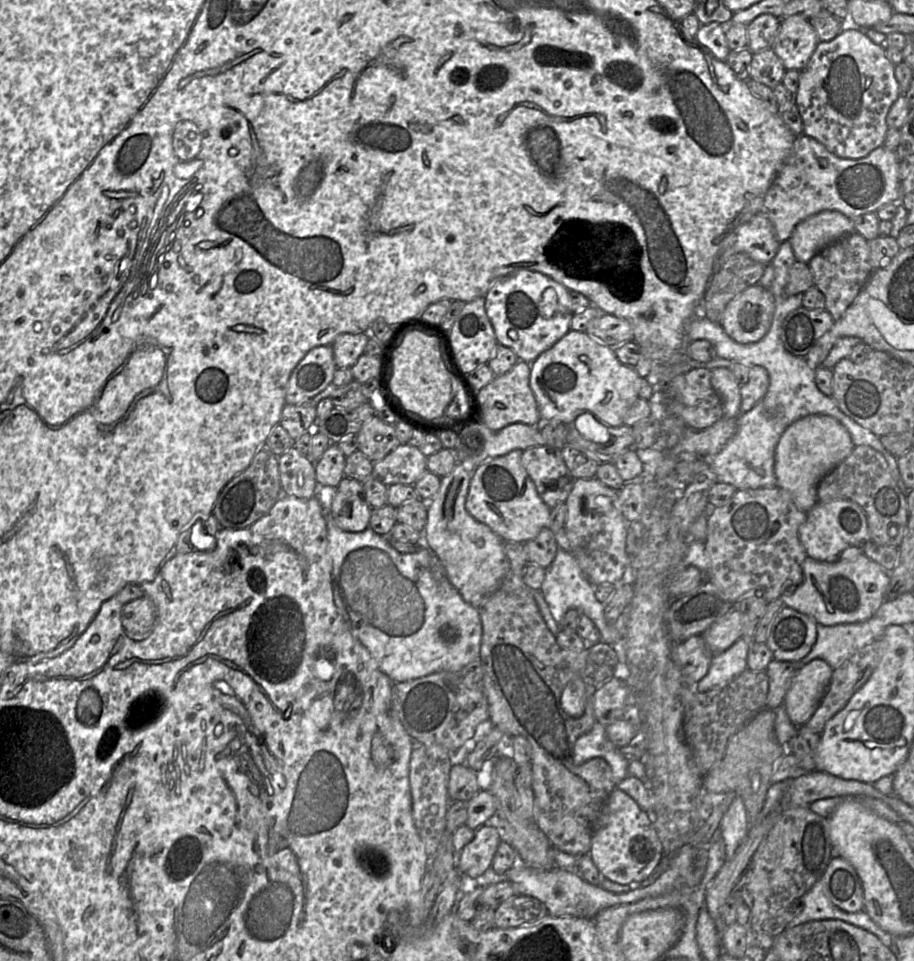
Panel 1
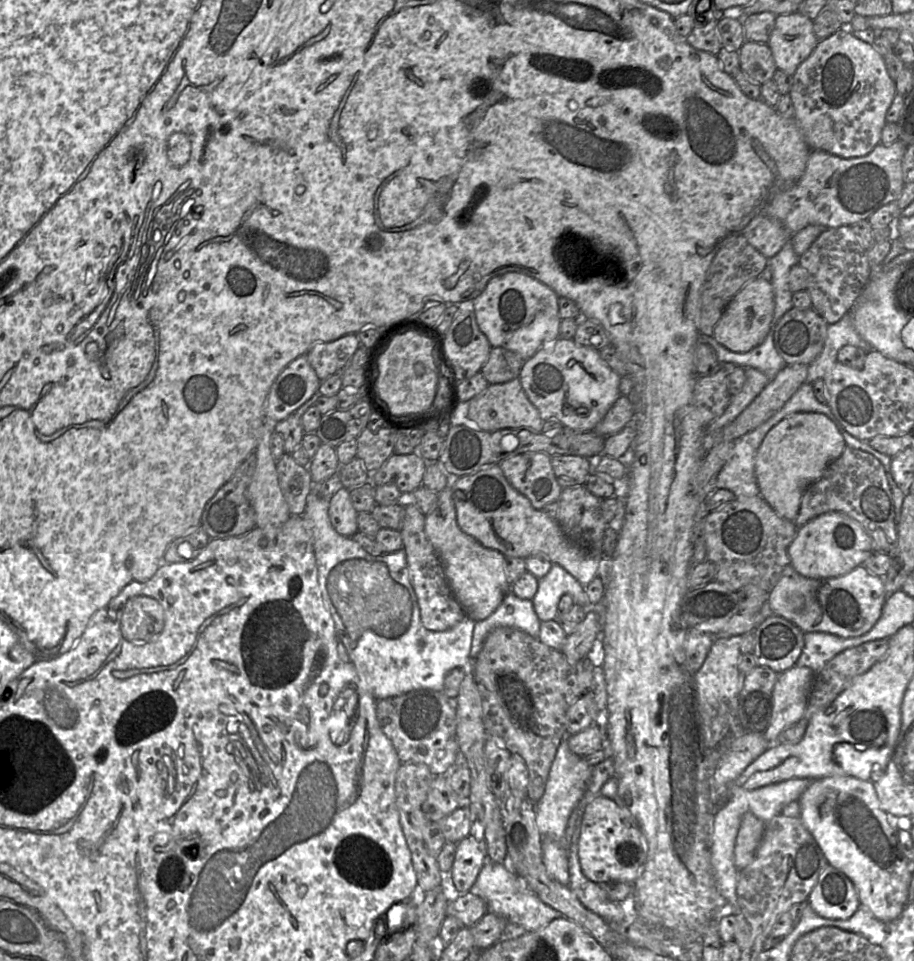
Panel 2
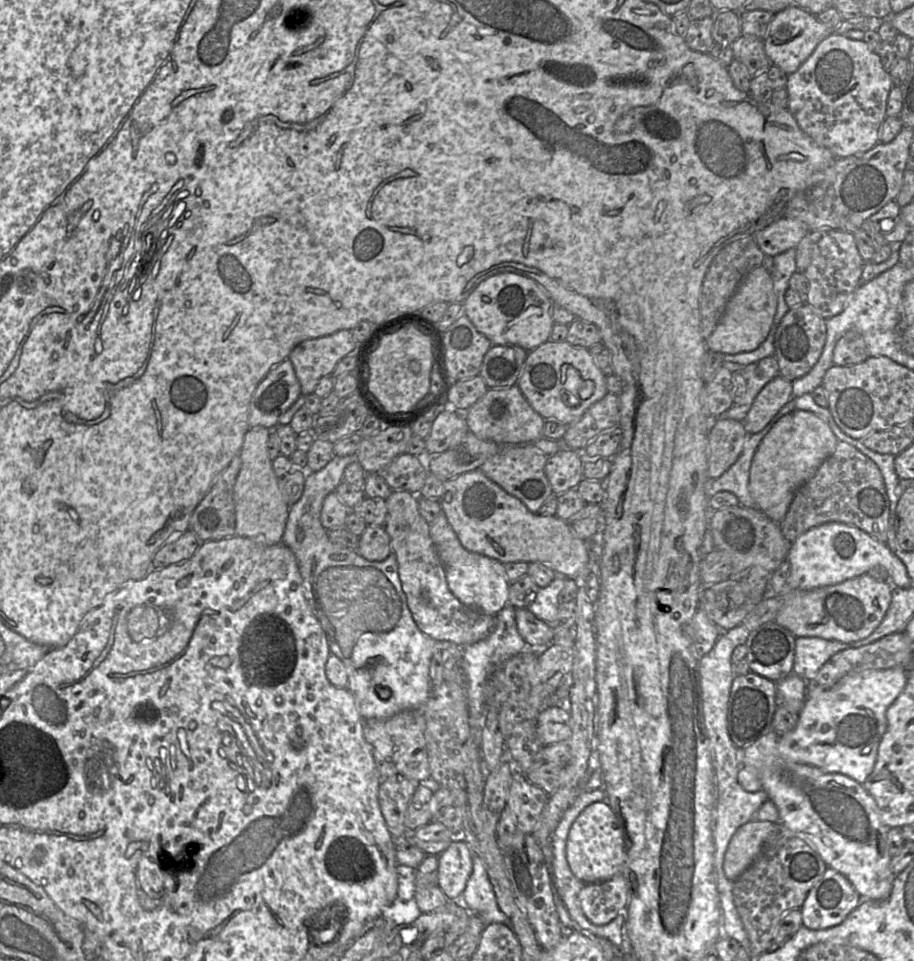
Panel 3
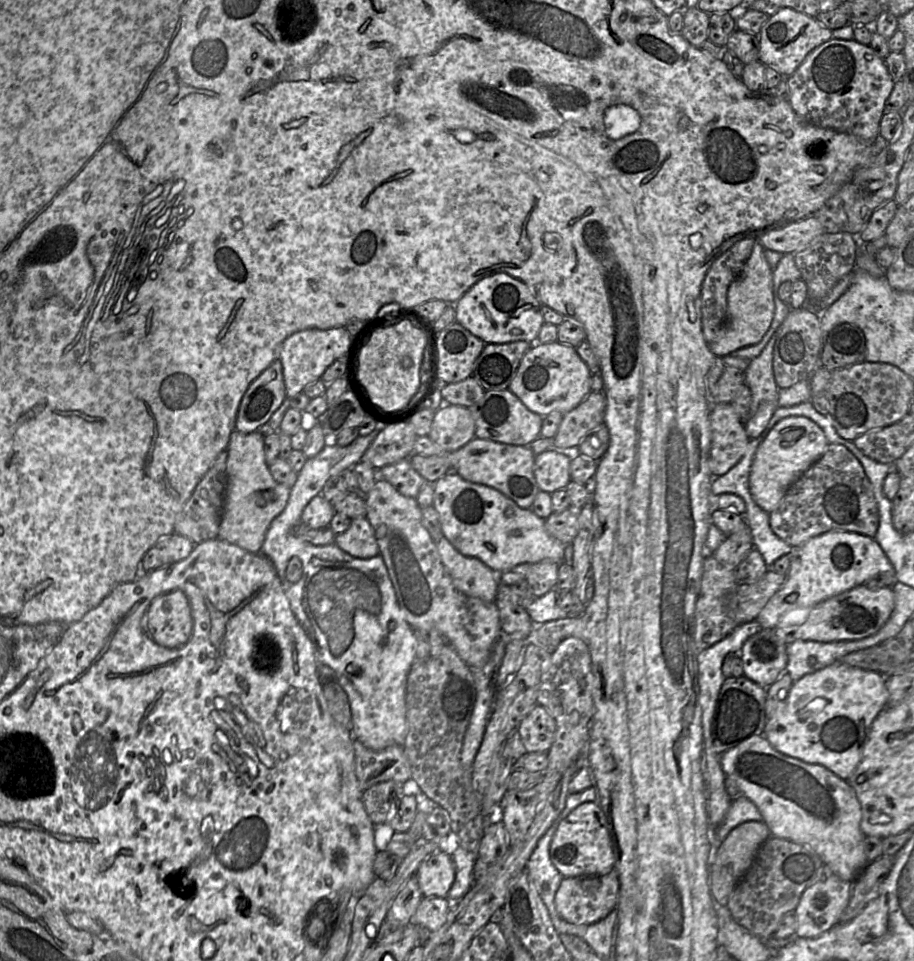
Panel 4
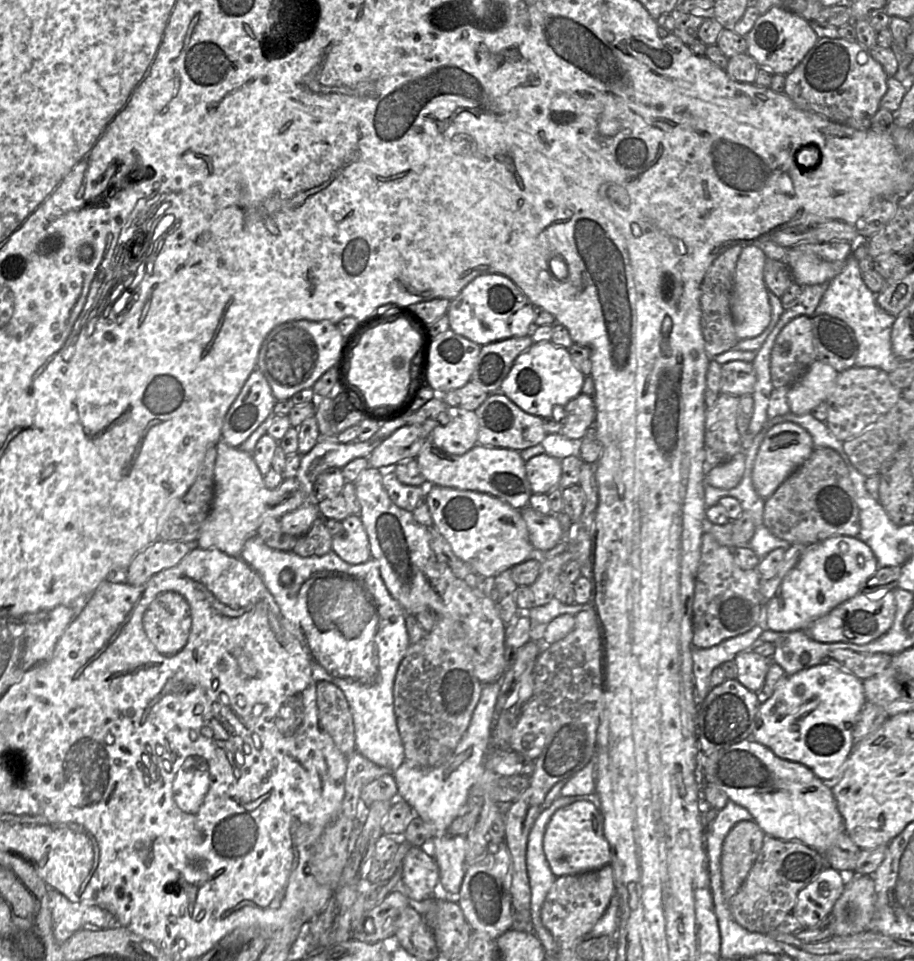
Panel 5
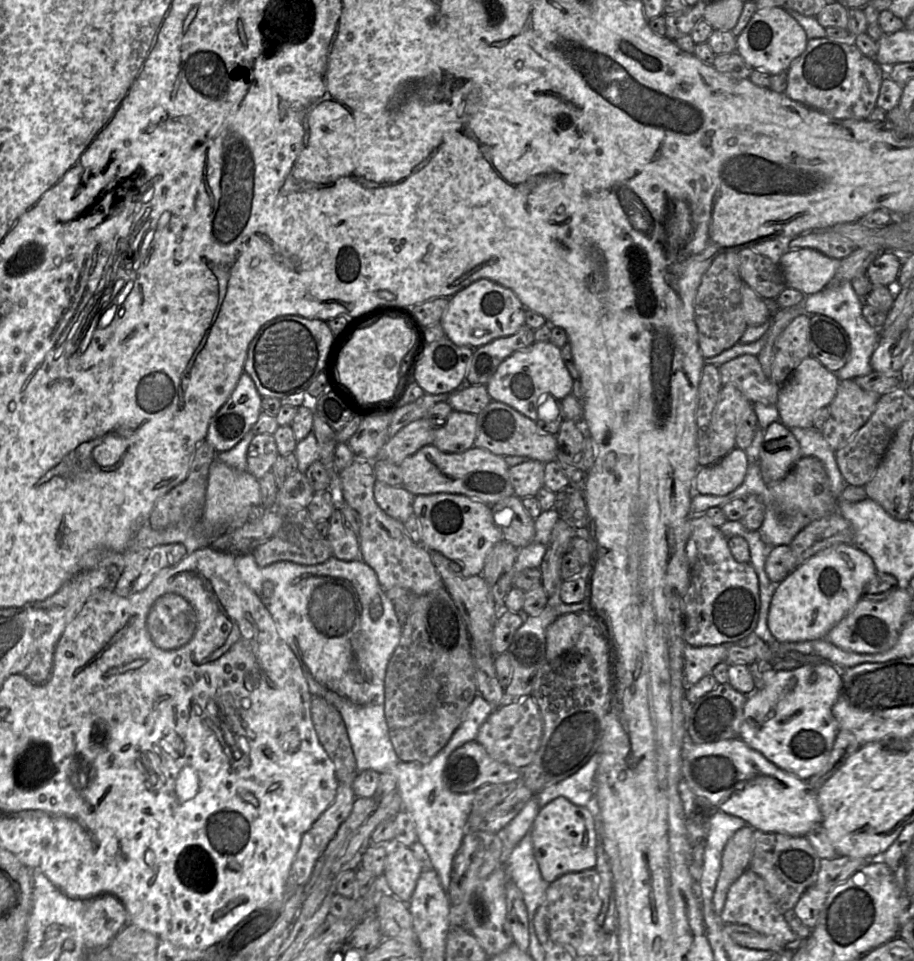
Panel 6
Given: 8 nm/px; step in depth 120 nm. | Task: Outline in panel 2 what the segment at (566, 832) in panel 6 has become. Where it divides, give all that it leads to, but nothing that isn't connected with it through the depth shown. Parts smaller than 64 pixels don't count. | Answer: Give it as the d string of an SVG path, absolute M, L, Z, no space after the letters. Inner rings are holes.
M601 794L586 806L580 825L578 856L581 870L589 880L633 883L642 874L647 855L647 839L627 808Z

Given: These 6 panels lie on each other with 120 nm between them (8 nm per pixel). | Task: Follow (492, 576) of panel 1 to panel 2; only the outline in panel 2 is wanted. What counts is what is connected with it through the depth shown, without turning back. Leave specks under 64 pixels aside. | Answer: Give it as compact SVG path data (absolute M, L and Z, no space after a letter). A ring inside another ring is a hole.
M451 484L438 492L435 507L425 516L425 533L443 564L448 584L465 614L475 621L489 617L511 590L505 556L484 547L458 526Z

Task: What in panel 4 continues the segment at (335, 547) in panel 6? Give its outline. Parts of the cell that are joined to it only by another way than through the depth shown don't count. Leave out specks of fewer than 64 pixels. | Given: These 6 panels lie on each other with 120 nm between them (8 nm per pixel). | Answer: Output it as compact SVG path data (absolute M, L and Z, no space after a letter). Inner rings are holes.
M355 518L345 532L336 535L334 543L352 557L368 559L380 554L375 532L366 518Z

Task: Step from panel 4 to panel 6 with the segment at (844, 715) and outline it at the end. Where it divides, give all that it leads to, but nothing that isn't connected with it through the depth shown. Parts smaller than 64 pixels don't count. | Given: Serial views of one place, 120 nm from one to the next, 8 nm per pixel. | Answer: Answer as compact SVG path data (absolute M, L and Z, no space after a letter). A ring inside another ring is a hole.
M805 664L793 670L769 671L764 680L764 688L747 698L739 738L777 767L807 780L824 767L839 732L832 707L842 686L841 670L832 664Z

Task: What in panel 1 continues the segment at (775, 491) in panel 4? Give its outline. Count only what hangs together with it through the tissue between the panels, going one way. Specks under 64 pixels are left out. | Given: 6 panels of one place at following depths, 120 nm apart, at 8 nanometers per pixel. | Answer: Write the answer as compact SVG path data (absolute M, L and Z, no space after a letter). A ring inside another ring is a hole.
M823 414L802 417L786 428L776 445L774 462L776 486L791 496L800 511L808 513L817 504L817 487L821 479L847 458L854 447L848 431L834 417Z

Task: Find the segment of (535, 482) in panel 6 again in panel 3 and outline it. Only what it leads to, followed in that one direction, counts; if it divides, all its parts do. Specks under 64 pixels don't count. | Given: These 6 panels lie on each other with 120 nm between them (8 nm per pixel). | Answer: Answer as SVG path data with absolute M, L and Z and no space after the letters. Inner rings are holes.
M562 448L548 456L545 474L555 495L576 488L583 477L583 452Z

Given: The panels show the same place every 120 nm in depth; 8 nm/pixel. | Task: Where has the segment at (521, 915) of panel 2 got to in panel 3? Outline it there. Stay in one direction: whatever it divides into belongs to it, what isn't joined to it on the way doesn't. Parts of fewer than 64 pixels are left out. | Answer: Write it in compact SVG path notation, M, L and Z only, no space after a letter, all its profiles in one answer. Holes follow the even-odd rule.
M473 855L472 872L458 900L462 901L471 913L479 915L486 925L507 924L507 918L497 904L485 865L478 856Z

